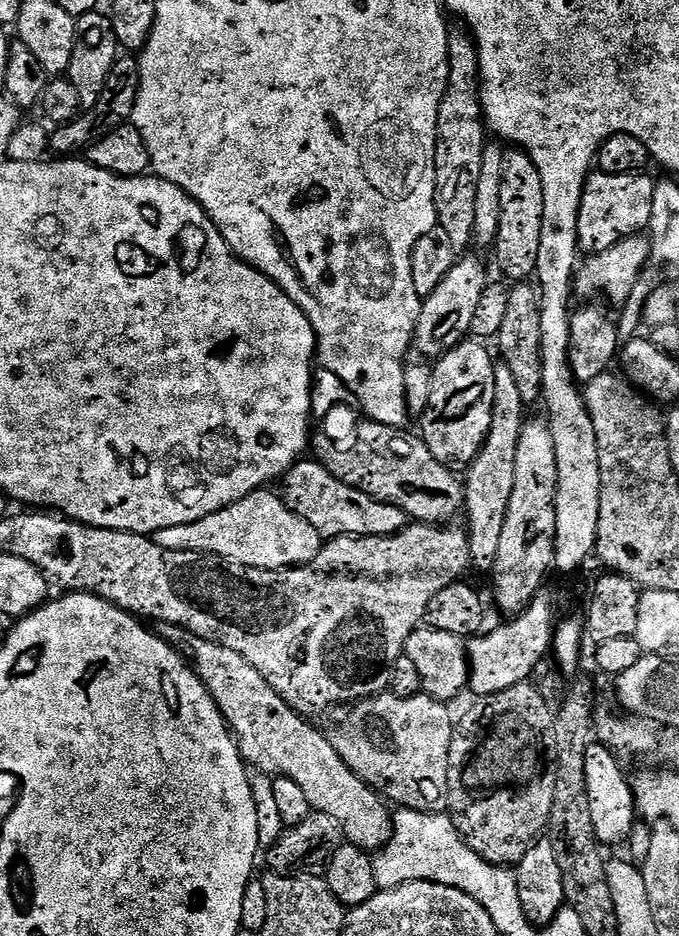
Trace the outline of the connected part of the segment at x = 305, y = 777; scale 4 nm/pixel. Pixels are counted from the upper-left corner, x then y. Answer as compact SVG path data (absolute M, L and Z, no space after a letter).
M160 624L158 635L185 660L194 662L194 671L228 723L245 765L294 782L306 794L311 811L329 815L344 832L343 839L355 848L375 854L390 841L393 813L389 805L382 798L380 801L381 795L371 785L348 769L348 760L336 753L327 735L307 724L242 654L234 654L226 646L198 638L173 624Z

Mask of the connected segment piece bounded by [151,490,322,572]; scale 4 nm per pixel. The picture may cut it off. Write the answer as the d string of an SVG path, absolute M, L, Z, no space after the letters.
M257 490L210 514L182 526L166 526L153 532L152 540L162 550L175 552L206 552L209 556L221 556L235 564L247 568L261 568L276 572L279 568L294 568L308 564L318 554L322 537L310 522L306 522L297 512L291 512L287 503L279 495L269 490Z

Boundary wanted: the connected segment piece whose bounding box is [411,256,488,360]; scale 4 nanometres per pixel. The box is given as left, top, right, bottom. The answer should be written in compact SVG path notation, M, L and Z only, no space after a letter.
M468 256L453 263L450 271L433 287L433 293L429 297L427 295L421 303L419 322L411 347L413 353L436 360L462 342L471 333L474 310L485 295L487 282L484 266L476 257Z

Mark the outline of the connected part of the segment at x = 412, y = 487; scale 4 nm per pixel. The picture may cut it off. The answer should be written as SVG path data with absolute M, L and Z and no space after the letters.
M369 418L362 419L353 432L345 431L335 437L318 434L310 440L315 459L346 486L362 490L376 499L398 506L413 521L422 524L439 525L448 522L456 511L461 511L465 503L465 489L447 463L434 458L424 439L419 435L411 436L403 427L383 425Z

